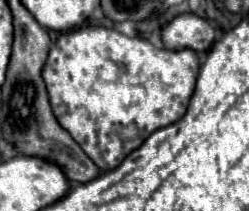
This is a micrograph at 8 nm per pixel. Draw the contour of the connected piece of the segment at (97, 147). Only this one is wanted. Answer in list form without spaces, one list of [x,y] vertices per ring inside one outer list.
[[[81,27],[61,33],[43,69],[49,101],[57,121],[85,149],[101,171],[111,171],[137,149],[149,133],[179,121],[189,105],[199,73],[199,57],[193,49],[157,49],[139,37],[127,37],[115,29]]]

